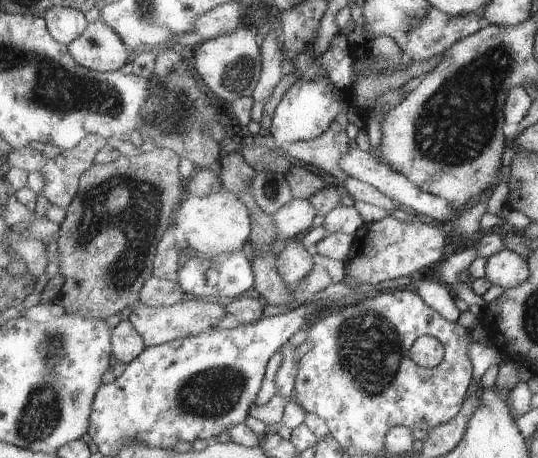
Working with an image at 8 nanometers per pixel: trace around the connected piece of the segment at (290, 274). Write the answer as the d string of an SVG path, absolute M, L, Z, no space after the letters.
M300 238L288 242L287 247L278 257L280 276L292 288L313 271L314 261L312 261L311 251L302 245Z

